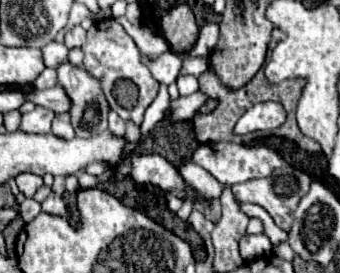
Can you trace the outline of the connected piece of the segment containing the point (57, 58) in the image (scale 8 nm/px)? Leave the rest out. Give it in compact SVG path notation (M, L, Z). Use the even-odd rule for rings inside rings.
M50 41L42 47L42 59L44 59L44 65L60 65L64 59L68 57L68 47L64 43L58 43L58 41Z

